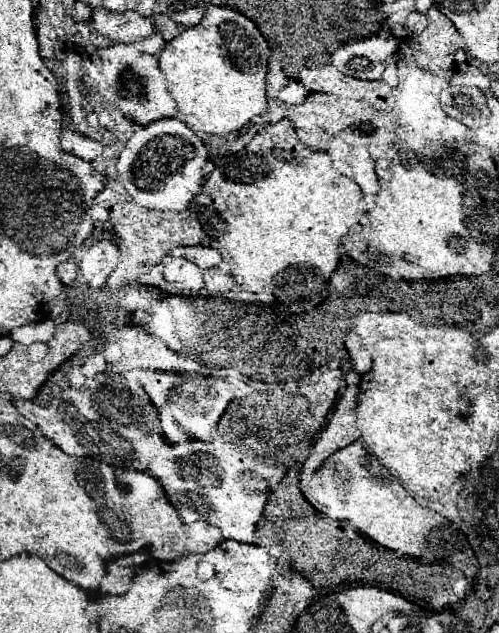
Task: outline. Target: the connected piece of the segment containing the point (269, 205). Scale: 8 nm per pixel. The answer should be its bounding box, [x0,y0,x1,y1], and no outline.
[96,120,364,312]

